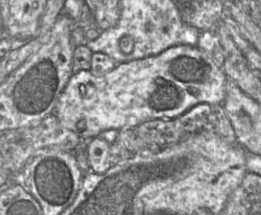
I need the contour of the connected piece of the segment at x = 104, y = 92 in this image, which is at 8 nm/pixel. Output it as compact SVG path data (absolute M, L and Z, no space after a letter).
M174 45L157 55L118 63L105 73L76 71L59 95L52 114L87 142L104 130L119 131L151 119L175 118L200 103L222 104L226 82L223 70L203 50Z

